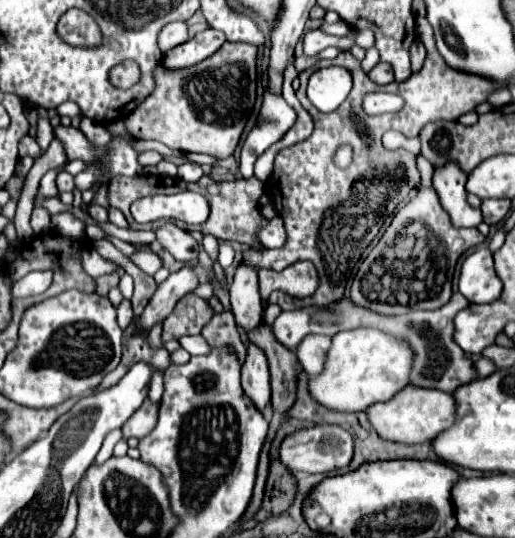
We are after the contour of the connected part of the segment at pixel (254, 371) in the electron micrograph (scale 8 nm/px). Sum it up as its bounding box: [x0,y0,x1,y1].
[241,342,271,410]

